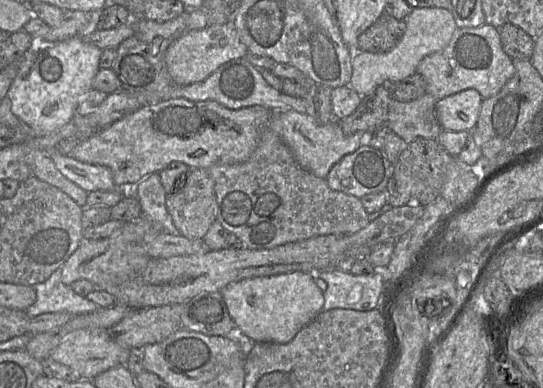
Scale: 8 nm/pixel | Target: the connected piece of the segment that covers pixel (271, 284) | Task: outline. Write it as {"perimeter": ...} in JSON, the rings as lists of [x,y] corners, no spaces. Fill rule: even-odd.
{"perimeter":[[[310,272],[247,278],[229,283],[220,292],[236,325],[236,335],[247,345],[255,342],[290,342],[323,311],[324,306],[324,292]]]}

